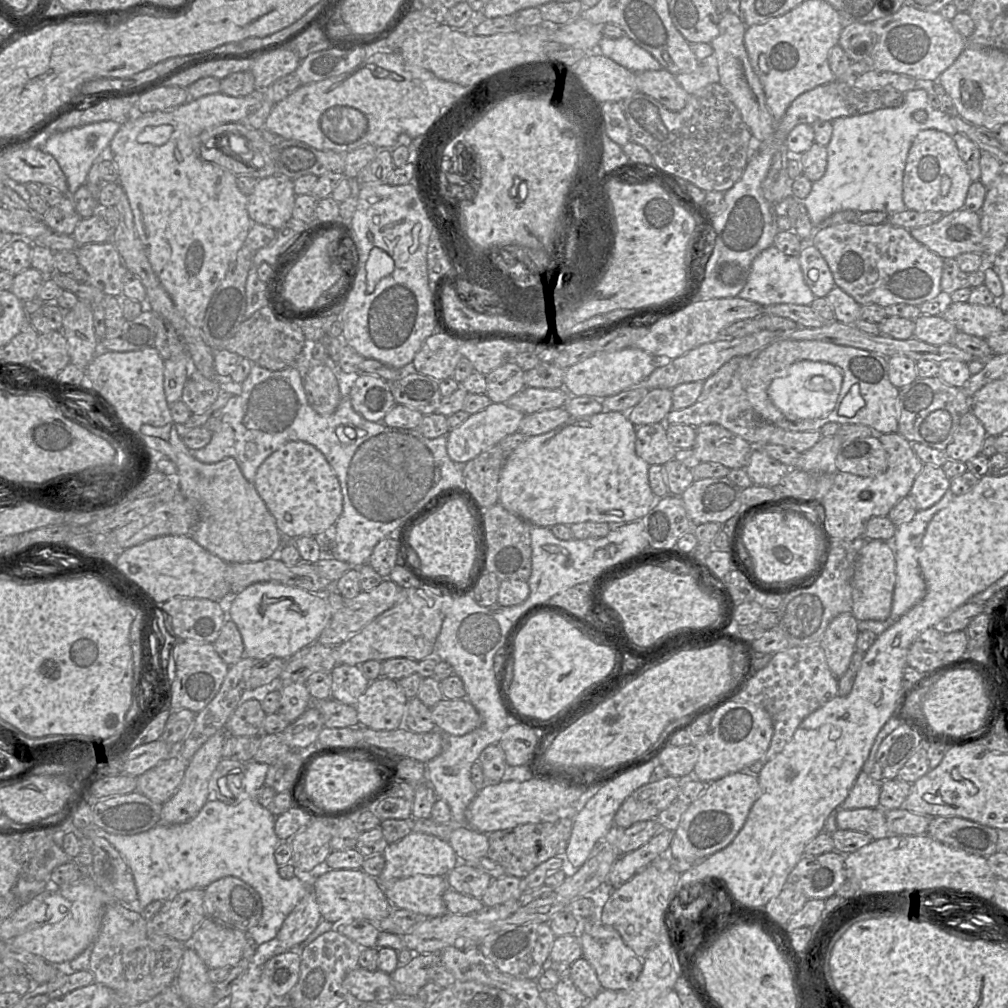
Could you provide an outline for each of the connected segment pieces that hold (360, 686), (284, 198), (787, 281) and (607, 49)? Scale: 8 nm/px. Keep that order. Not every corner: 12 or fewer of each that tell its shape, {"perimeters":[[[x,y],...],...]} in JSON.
{"perimeters":[[[358,665],[331,671],[331,697],[356,706],[370,684]],[[258,179],[248,196],[252,223],[280,229],[292,218],[294,181]],[[798,256],[755,257],[738,297],[763,307],[816,298]],[[626,34],[597,51],[634,73],[663,69]]]}

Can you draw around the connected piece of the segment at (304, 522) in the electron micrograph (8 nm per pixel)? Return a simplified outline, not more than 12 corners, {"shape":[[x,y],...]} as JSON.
{"shape":[[292,441],[254,486],[285,539],[314,537],[343,508],[315,446]]}

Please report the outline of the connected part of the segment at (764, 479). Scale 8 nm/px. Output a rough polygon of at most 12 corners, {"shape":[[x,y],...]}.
{"shape":[[754,447],[745,467],[754,485],[775,488],[790,467]]}

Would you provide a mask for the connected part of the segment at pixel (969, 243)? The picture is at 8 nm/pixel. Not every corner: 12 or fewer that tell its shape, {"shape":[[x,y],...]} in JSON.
{"shape":[[966,209],[910,230],[943,259],[984,255],[980,213]]}

